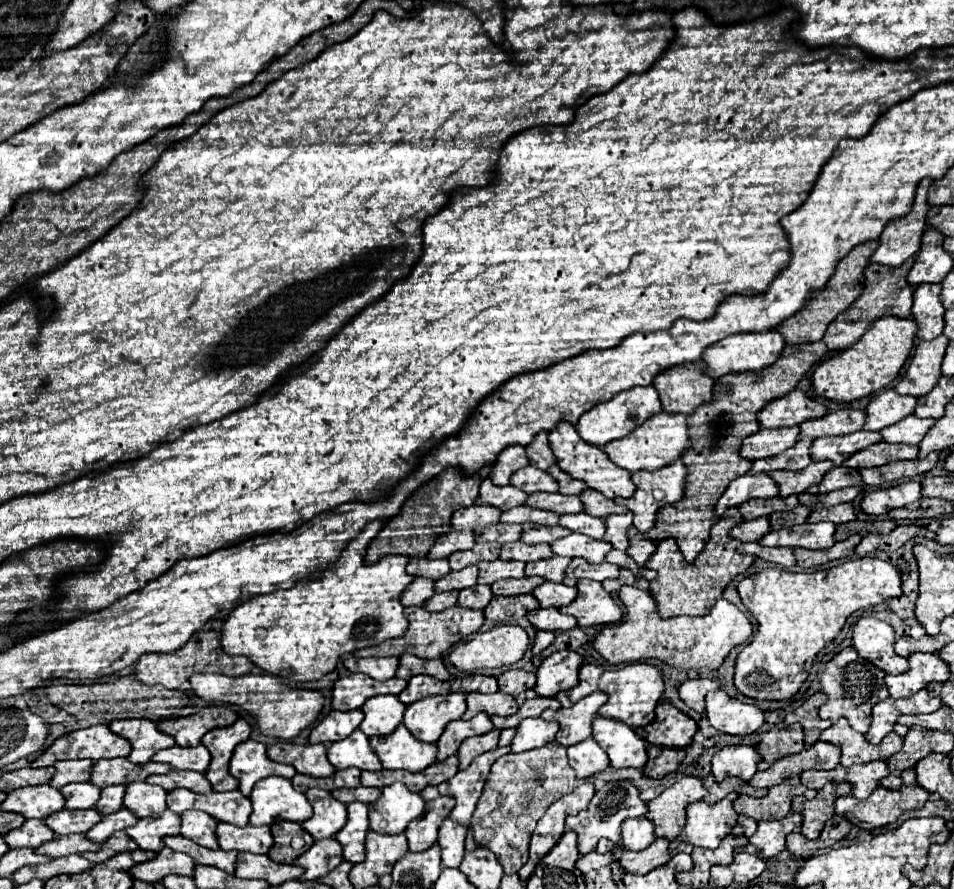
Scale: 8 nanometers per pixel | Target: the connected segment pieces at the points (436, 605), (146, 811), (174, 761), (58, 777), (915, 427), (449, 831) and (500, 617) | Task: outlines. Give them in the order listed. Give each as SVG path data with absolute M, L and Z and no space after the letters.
M456 590L444 592L444 594L434 594L434 596L426 602L424 608L426 608L428 612L442 612L442 610L454 606L454 604L456 604L456 598L458 598L458 592L456 592Z
M132 782L126 786L124 806L138 818L160 816L166 810L166 790L148 782Z
M172 746L168 750L160 750L152 756L154 762L166 762L176 770L194 770L194 772L204 772L210 764L210 754L206 746L196 746L196 748L182 748L182 746Z
M68 760L68 762L56 762L56 774L48 782L52 788L62 788L68 782L88 782L94 762L92 760Z
M914 414L906 416L904 420L900 420L894 426L882 428L880 434L884 438L884 442L890 444L920 444L920 440L924 438L924 434L934 426L936 420L932 418L916 418Z
M446 818L438 832L438 844L442 848L442 866L458 868L464 858L464 838L466 828Z
M532 594L492 598L492 602L484 608L484 616L486 620L496 622L496 624L508 624L526 616L526 612L536 610L536 608L540 608L540 604Z

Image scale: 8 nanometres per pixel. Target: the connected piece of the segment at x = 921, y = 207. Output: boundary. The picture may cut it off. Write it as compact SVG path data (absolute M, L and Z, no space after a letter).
M924 178L918 184L912 210L906 216L896 218L896 222L886 224L886 228L880 234L880 246L872 254L870 262L898 268L920 250L920 238L926 228L926 212L928 212L926 194L930 184L932 180Z

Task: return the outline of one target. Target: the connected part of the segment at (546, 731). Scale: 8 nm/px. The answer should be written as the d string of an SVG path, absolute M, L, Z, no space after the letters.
M526 718L516 728L516 736L512 738L512 752L524 752L532 748L540 748L554 740L558 732L556 722L546 722L542 718Z

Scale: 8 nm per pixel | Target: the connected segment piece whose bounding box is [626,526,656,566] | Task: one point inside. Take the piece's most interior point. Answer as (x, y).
(640, 550)

